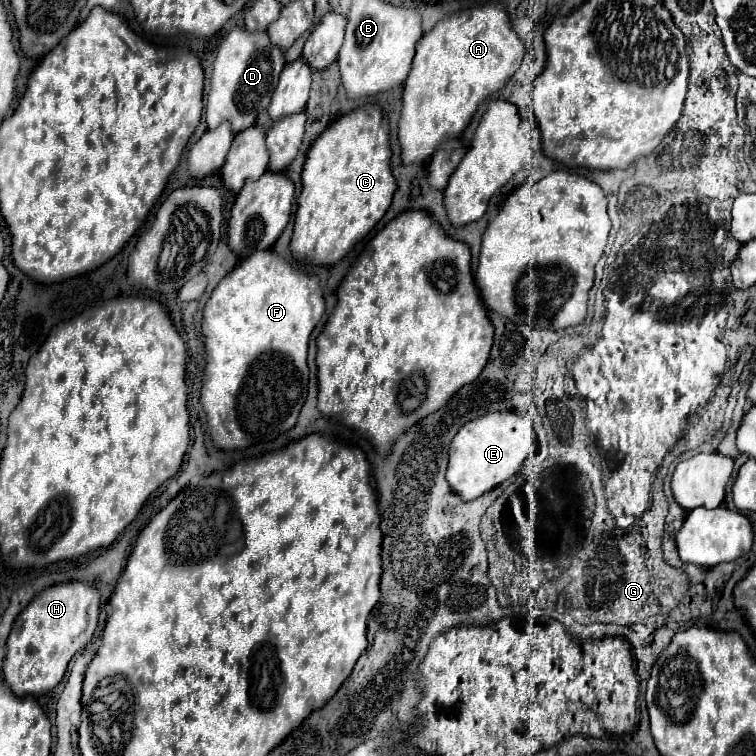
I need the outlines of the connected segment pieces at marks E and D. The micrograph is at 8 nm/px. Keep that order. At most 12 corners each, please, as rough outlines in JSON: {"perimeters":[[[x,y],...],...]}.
{"perimeters":[[[493,412],[451,440],[447,482],[475,500],[535,452],[531,420]],[[233,28],[213,62],[207,126],[253,126],[283,50]]]}

